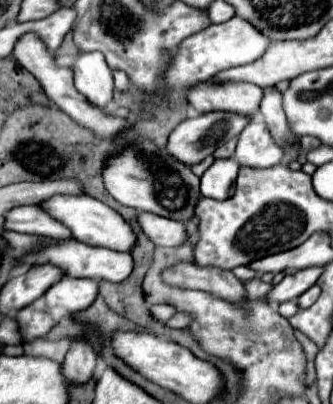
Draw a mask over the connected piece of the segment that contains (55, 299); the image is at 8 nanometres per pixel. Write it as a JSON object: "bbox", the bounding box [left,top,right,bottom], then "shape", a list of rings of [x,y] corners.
{"bbox":[46,276,98,312],"shape":[[[64,276],[64,280],[56,282],[46,294],[48,308],[64,308],[68,312],[82,312],[98,296],[98,282],[96,280],[82,280]]]}

